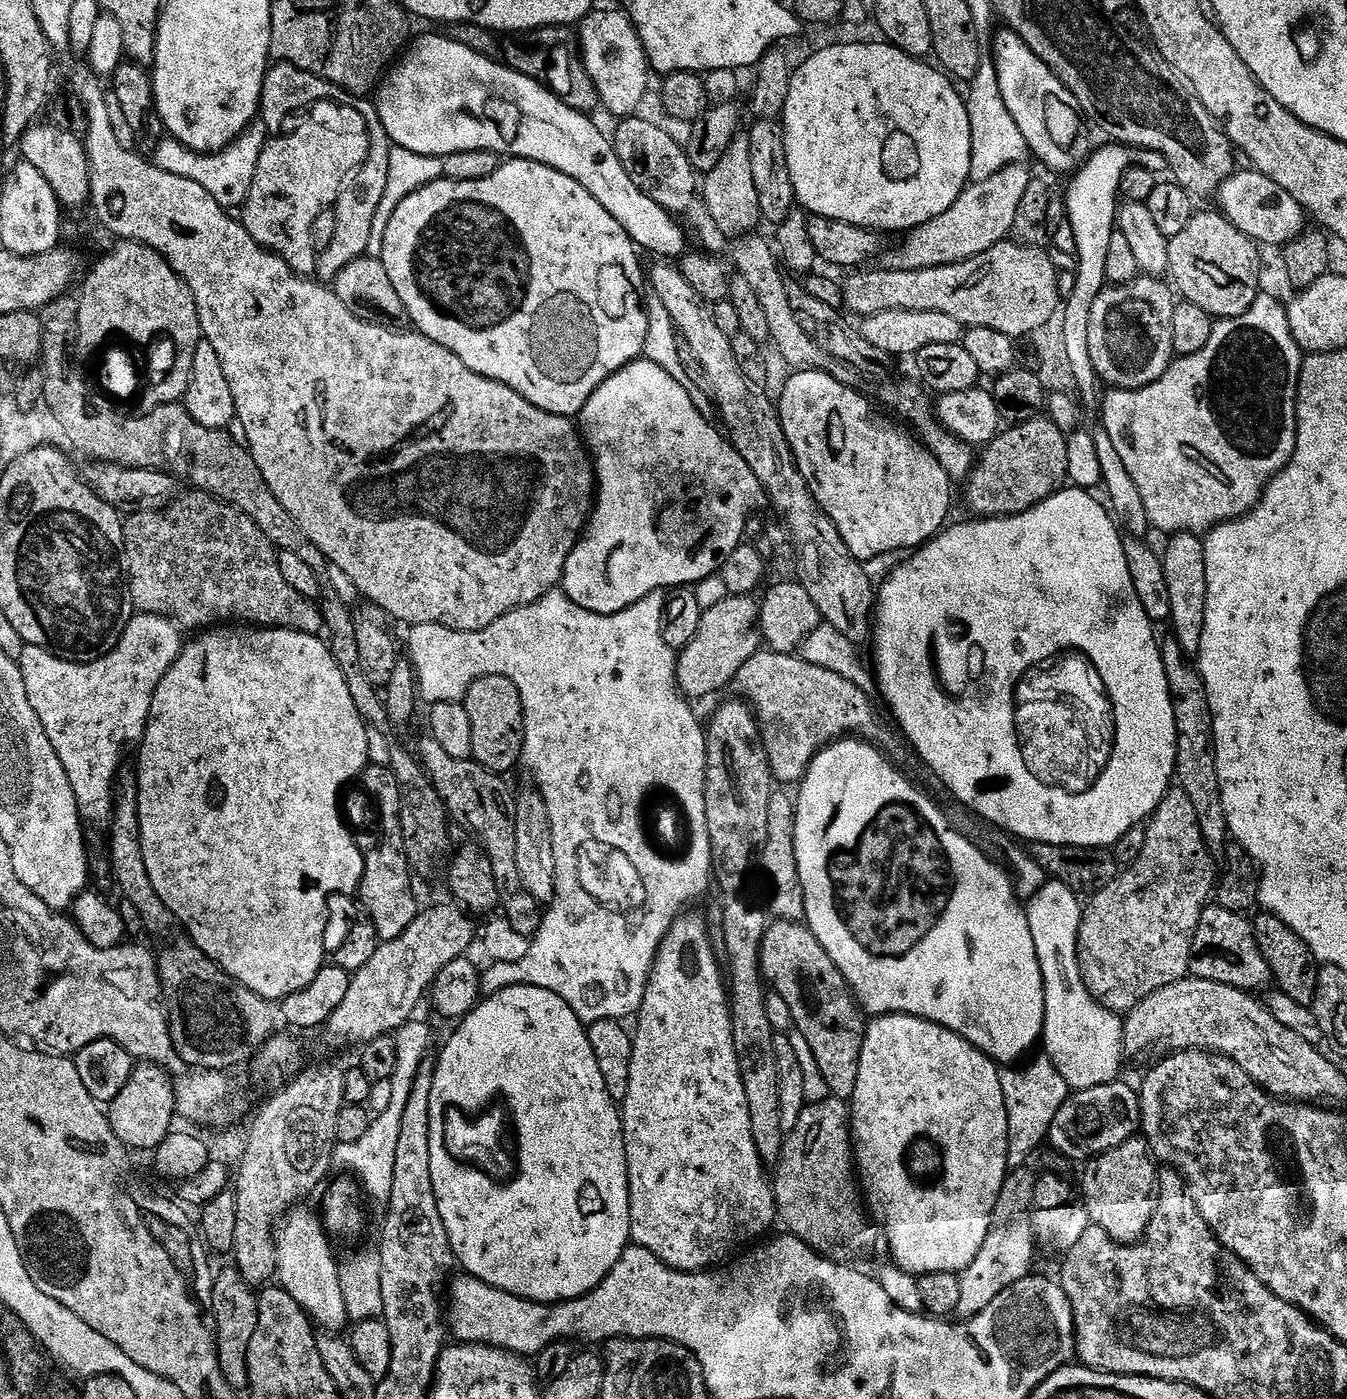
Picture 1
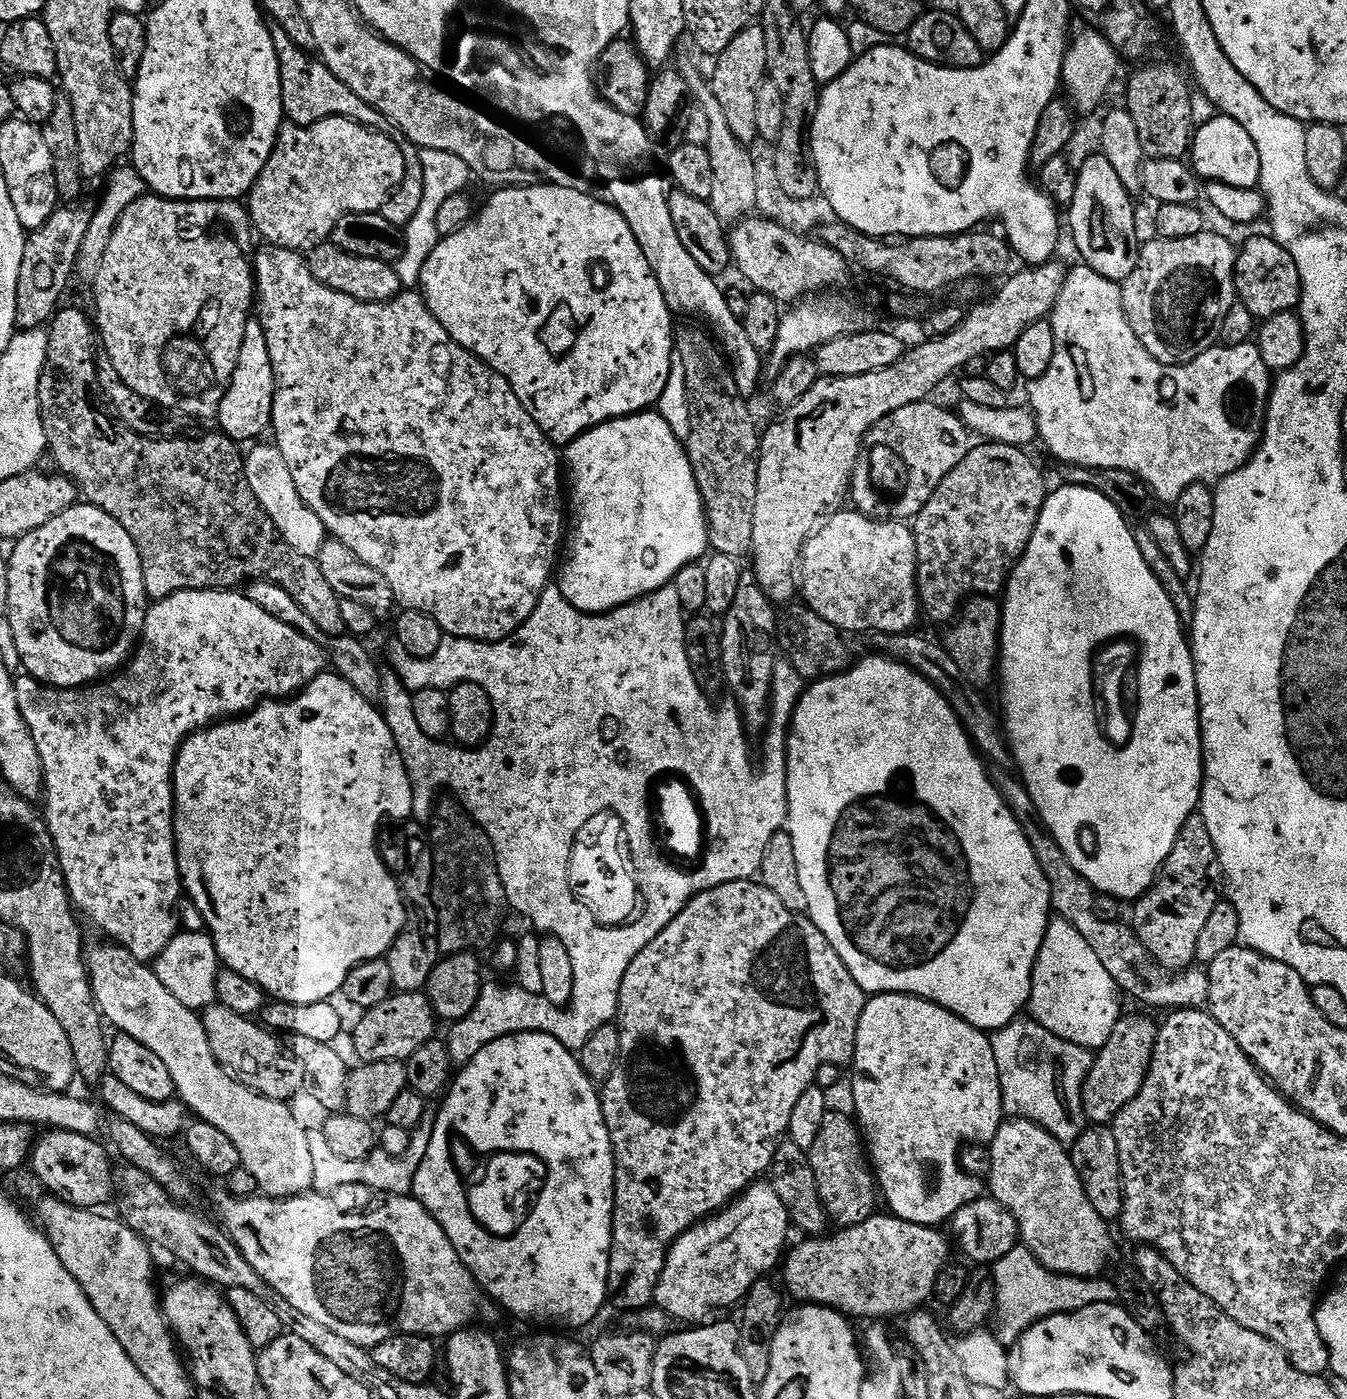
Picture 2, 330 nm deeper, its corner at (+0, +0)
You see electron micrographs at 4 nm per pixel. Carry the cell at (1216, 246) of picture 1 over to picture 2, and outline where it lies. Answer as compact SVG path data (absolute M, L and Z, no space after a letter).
M1271 235L1252 236L1238 248L1236 258L1236 295L1239 303L1250 310L1250 314L1257 318L1267 318L1277 316L1283 312L1291 312L1299 309L1300 306L1300 275L1298 266L1294 266L1294 258L1282 245L1273 240Z

